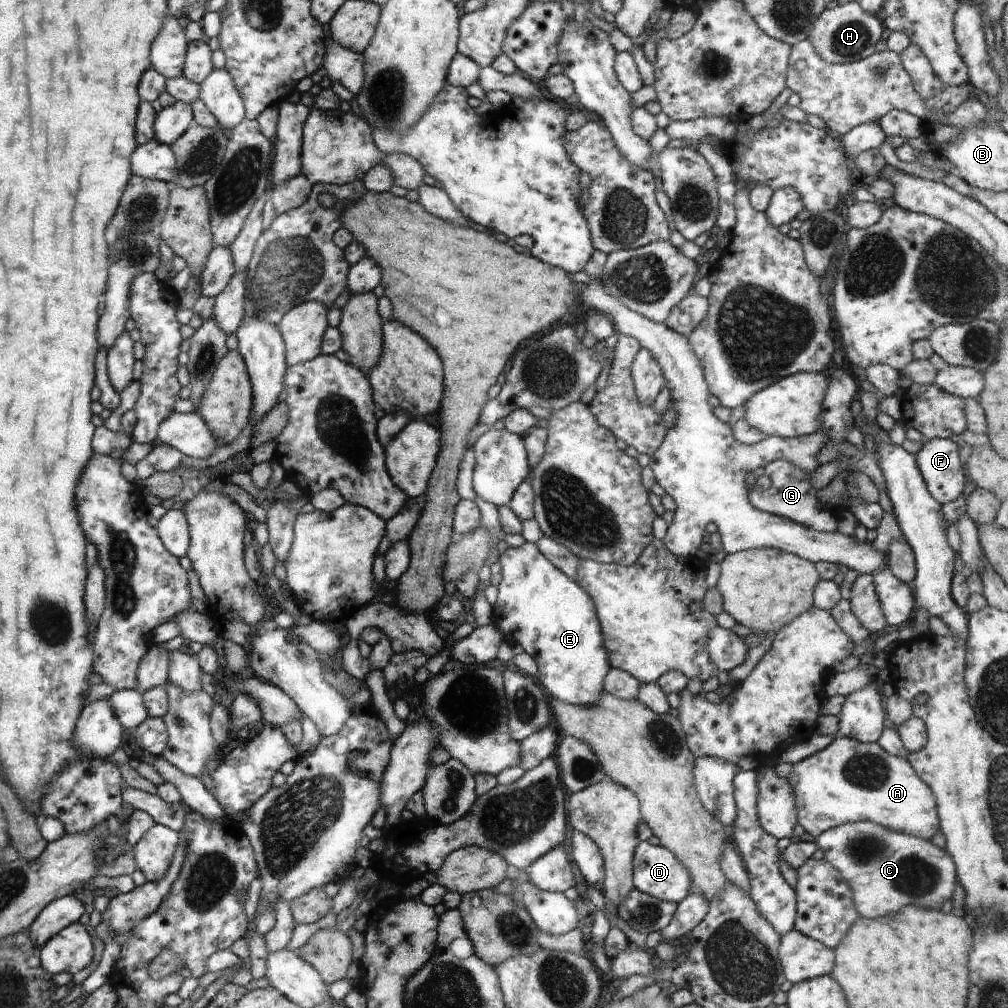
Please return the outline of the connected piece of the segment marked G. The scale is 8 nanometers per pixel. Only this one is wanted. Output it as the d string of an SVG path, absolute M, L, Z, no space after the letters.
M778 459L765 466L765 475L770 477L770 487L766 492L756 492L756 489L747 492L749 501L758 510L788 518L788 520L818 532L833 533L837 531L838 516L832 516L832 522L830 522L830 514L820 506L820 502L816 498L818 490L810 483L811 474L789 460Z

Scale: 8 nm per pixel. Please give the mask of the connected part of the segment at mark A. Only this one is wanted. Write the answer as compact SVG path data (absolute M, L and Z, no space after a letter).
M838 737L825 749L818 751L817 753L793 764L793 768L787 779L778 776L775 771L775 767L770 765L763 769L753 769L757 774L757 815L762 828L771 834L774 838L790 838L793 836L794 826L800 823L800 826L804 828L805 832L812 834L814 838L819 837L825 830L831 829L832 827L839 827L846 823L853 823L858 821L870 821L880 826L889 828L890 830L899 833L908 833L909 835L928 839L934 836L941 830L939 816L937 813L937 802L934 793L929 789L929 786L916 774L916 771L912 768L912 765L907 761L905 756L892 756L888 754L886 750L882 749L881 746L876 743L863 743L848 737Z

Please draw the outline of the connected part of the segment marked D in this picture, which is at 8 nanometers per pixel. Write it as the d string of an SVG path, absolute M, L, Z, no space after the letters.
M639 841L633 856L633 863L633 885L640 892L678 904L691 891L690 873L676 856L662 845Z

